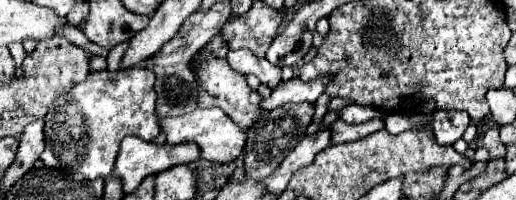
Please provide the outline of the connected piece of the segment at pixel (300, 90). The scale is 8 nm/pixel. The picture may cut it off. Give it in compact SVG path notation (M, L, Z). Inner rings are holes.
M299 76L291 78L291 80L285 80L279 84L277 90L273 90L273 94L269 98L265 98L261 102L261 108L265 110L273 110L277 106L283 106L287 102L293 102L293 104L299 104L299 102L315 102L323 92L325 92L325 86L329 84L333 76L317 76L315 80L311 82L303 82L299 80Z

